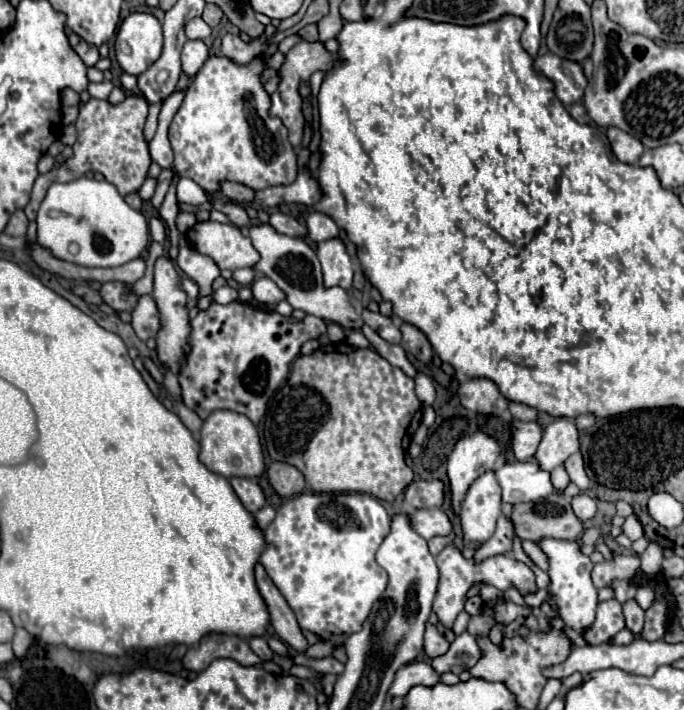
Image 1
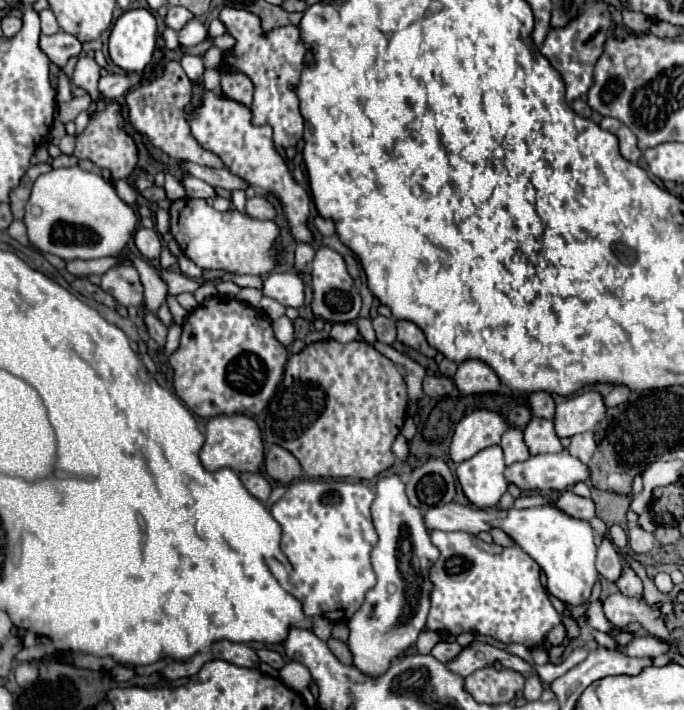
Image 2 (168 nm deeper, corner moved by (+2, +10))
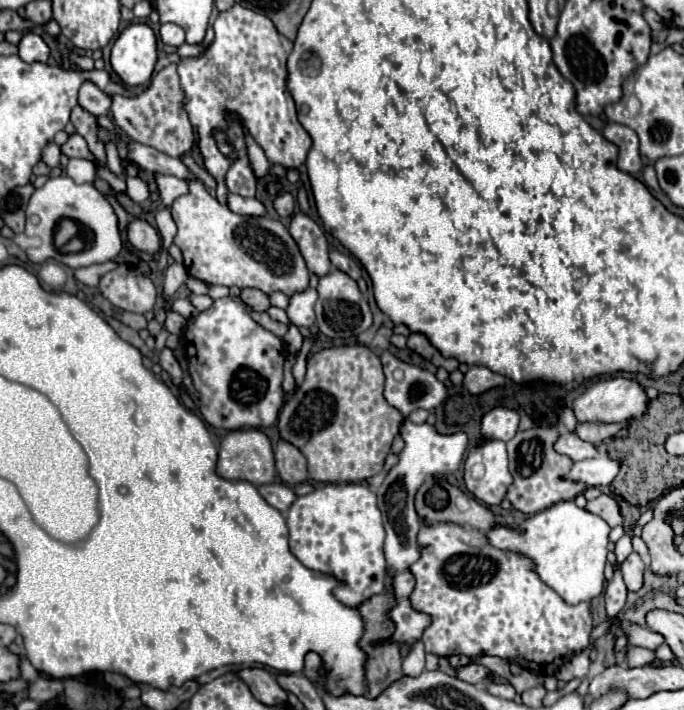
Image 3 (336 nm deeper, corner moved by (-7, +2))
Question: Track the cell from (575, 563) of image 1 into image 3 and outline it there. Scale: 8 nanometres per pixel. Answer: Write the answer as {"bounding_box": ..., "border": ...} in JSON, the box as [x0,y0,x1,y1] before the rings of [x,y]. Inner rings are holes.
{"bounding_box":[486,500,610,604],"border":[[[574,500],[558,502],[536,516],[524,520],[522,524],[516,524],[514,528],[496,526],[486,536],[492,546],[502,550],[512,550],[518,554],[524,554],[536,562],[536,572],[540,574],[542,582],[548,584],[566,604],[578,604],[578,602],[590,602],[596,598],[604,588],[604,566],[606,566],[606,554],[608,554],[608,534],[610,526],[596,514],[588,512],[586,508],[578,508]]]}

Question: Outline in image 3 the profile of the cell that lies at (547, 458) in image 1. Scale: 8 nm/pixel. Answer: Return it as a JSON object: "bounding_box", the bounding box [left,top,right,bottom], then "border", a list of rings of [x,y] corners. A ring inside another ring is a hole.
{"bounding_box":[574,378,648,422],"border":[[[610,378],[590,384],[576,400],[574,414],[578,422],[622,422],[626,418],[642,416],[648,408],[646,390],[632,378]]]}

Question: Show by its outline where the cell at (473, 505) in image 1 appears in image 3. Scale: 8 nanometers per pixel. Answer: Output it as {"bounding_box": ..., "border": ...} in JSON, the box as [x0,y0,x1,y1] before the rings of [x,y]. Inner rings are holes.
{"bounding_box":[464,438,512,506],"border":[[[496,438],[480,440],[464,462],[466,488],[484,504],[498,506],[512,484],[506,444]]]}

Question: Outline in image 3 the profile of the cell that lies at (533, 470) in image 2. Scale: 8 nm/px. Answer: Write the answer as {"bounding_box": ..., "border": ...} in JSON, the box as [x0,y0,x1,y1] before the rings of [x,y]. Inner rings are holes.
{"bounding_box":[568,456,620,488],"border":[[[600,456],[592,460],[576,462],[568,474],[572,480],[582,480],[586,486],[606,488],[612,484],[616,474],[620,472],[620,460],[612,456]]]}

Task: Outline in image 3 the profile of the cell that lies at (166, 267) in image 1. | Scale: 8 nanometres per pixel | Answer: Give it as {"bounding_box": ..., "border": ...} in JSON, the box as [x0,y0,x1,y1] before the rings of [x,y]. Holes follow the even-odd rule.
{"bounding_box":[126,218,160,254],"border":[[[140,218],[132,220],[128,224],[126,236],[136,250],[142,250],[148,254],[154,254],[160,250],[160,236],[158,236],[156,228],[152,228],[146,220],[140,220]]]}

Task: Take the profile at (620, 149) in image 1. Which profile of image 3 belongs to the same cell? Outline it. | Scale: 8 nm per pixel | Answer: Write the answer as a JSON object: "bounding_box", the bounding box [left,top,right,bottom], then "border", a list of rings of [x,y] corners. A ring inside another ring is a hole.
{"bounding_box":[604,122,642,174],"border":[[[610,122],[604,128],[604,138],[618,146],[618,168],[626,174],[636,174],[642,170],[642,158],[638,150],[638,136],[632,128],[624,124]]]}

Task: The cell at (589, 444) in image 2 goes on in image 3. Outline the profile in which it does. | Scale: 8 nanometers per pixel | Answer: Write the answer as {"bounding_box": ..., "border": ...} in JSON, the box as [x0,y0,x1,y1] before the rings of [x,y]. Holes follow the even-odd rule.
{"bounding_box":[576,420,628,446],"border":[[[628,420],[624,422],[616,422],[616,424],[602,424],[602,422],[580,422],[576,426],[576,434],[586,440],[592,442],[596,446],[602,446],[604,442],[608,442],[608,438],[612,438],[612,434],[618,434],[622,428],[628,426]]]}

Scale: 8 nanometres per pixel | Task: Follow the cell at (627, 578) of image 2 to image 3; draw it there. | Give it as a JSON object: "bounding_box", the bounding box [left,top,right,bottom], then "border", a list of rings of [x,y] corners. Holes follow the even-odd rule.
{"bounding_box":[622,552,644,590],"border":[[[632,552],[622,562],[622,576],[624,576],[624,582],[626,582],[628,590],[640,590],[642,574],[644,574],[644,562],[642,562],[638,552]]]}

